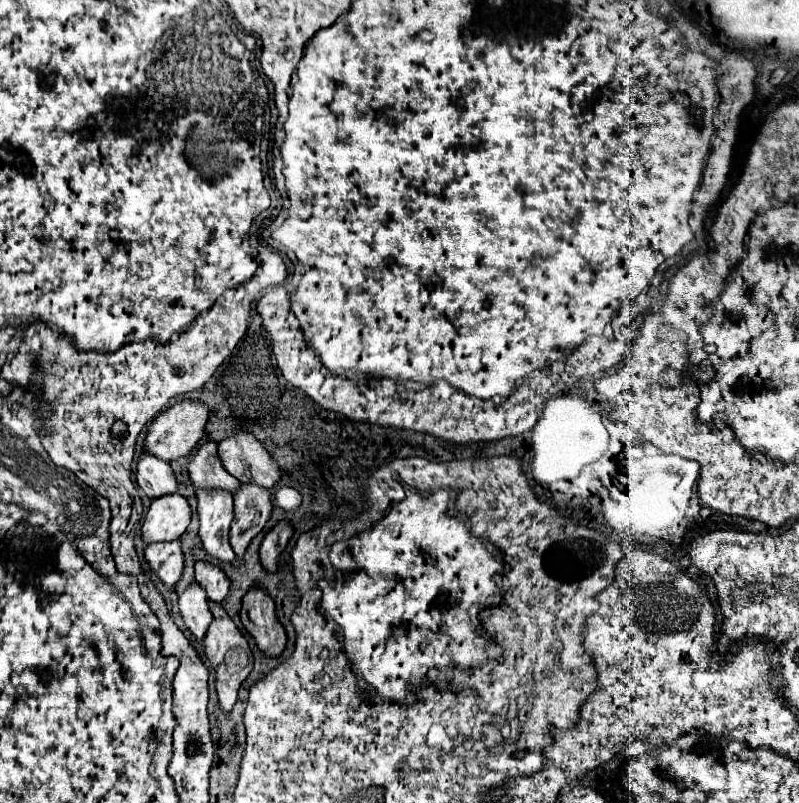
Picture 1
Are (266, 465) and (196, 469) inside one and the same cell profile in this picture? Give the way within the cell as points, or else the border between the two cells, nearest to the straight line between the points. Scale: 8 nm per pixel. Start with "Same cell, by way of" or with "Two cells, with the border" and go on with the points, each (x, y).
Two cells, with the border (219, 443), (217, 455), (220, 455), (221, 463), (224, 463), (224, 468), (241, 483)

